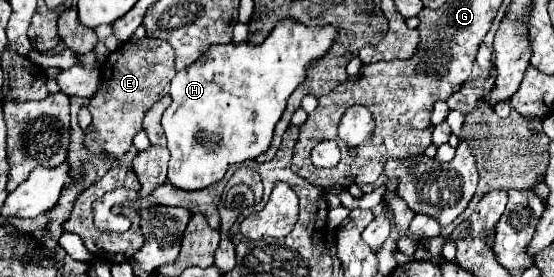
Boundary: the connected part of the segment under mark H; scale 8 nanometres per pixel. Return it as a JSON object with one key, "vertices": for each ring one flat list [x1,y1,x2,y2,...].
{"vertices":[[284,19,262,45,214,45,194,65,178,71,170,87,172,105,162,117,170,145,170,185,198,191,222,181,232,163,266,153,272,145,274,127,286,109,286,99,304,81,306,69,324,57,334,37,336,29,330,25,310,29]]}

